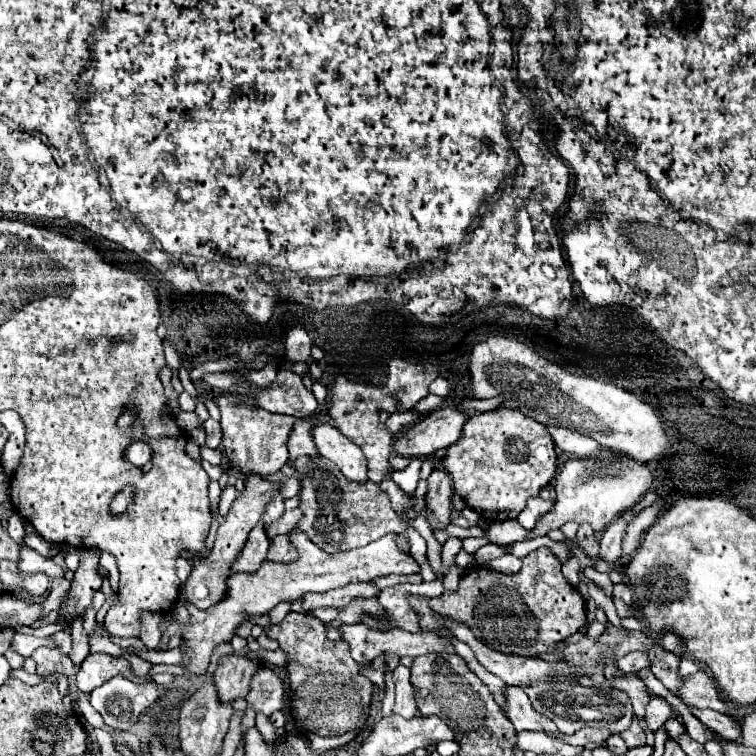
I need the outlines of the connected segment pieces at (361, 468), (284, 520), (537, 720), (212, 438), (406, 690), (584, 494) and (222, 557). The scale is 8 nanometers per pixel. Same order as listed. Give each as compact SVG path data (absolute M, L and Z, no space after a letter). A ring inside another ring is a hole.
M317 424L313 428L313 438L321 456L331 460L347 480L353 482L367 482L367 460L363 450L359 450L349 438L345 438L339 430L331 424Z
M287 510L283 516L281 516L281 520L279 522L273 522L271 526L267 526L267 536L269 538L275 538L275 536L279 536L279 534L289 534L289 532L293 532L295 528L297 528L297 522L301 520L301 510Z
M507 686L507 718L513 722L515 730L537 730L537 732L545 732L547 736L555 734L555 736L563 736L555 722L545 718L543 714L537 714L531 708L531 702L527 698L527 694L517 688L517 686Z
M205 420L205 432L207 432L207 442L205 442L205 446L207 448L215 448L215 450L219 450L219 444L221 444L221 428L219 428L219 422L215 422L215 420Z
M401 666L401 680L397 680L397 688L395 688L395 708L393 712L403 716L403 718L413 718L413 714L417 712L417 704L413 700L413 686L409 682L409 668Z
M627 458L627 460L621 460L621 468L623 468L621 476L615 476L615 478L609 478L609 474L613 474L613 466L597 466L597 470L601 470L601 478L599 476L581 478L581 462L565 462L557 478L557 488L555 488L557 500L553 508L545 516L541 516L541 520L537 520L535 528L529 532L529 538L545 536L549 530L561 528L565 522L591 524L595 532L605 530L605 526L609 526L615 518L619 518L621 512L633 508L641 500L641 496L649 492L653 484L653 476L645 464L639 464Z
M251 474L245 486L247 488L245 488L243 496L239 496L233 502L233 508L229 510L227 518L219 526L219 532L217 532L217 538L215 538L215 544L213 544L211 554L207 558L203 558L193 568L191 578L185 582L185 600L181 602L183 606L189 602L189 604L197 606L199 610L209 610L209 608L213 608L217 602L221 602L225 598L225 594L227 594L227 578L233 574L231 572L231 566L237 560L239 552L243 550L243 546L245 546L245 542L249 538L249 532L261 520L261 516L265 512L265 506L273 500L273 494L279 490L279 484L261 480L257 474Z

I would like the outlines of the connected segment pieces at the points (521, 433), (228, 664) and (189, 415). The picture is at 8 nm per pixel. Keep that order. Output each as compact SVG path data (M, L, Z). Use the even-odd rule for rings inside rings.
M511 408L475 414L463 426L461 440L449 446L441 458L443 468L453 476L455 492L487 522L517 518L529 498L539 496L557 470L555 444L547 428Z
M241 654L225 656L213 674L213 684L219 700L233 702L237 698L245 698L249 692L249 682L255 672L257 666L249 658Z
M180 412L176 417L177 425L184 431L189 432L200 426L195 412Z

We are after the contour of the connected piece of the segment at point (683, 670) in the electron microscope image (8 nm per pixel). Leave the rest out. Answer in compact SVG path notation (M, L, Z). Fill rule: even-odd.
M683 657L679 665L679 674L682 677L695 674L699 671L699 664L690 657Z

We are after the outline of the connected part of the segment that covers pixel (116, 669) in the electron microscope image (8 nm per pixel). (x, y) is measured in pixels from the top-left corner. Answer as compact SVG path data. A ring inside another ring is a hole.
M97 652L97 654L91 654L83 660L81 670L77 672L75 680L77 680L79 690L89 694L91 690L103 686L111 678L115 678L119 674L125 674L125 672L131 672L129 660L125 660L121 656L111 656L111 654Z

